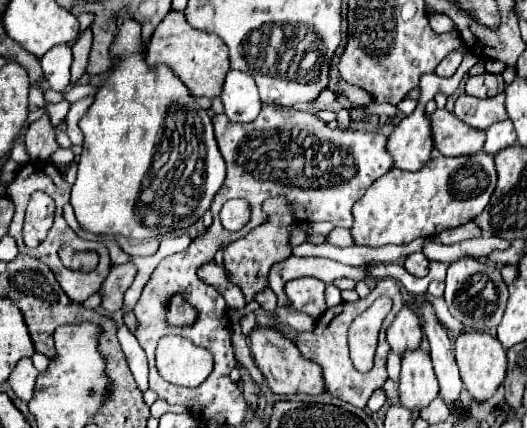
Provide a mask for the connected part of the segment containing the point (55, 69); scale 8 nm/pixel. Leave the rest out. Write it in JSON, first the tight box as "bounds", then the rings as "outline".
{"bounds":[40,45,72,91],"outline":[[[54,45],[48,53],[40,59],[44,79],[48,81],[50,89],[64,91],[70,85],[70,67],[72,67],[72,49],[70,45]]]}

